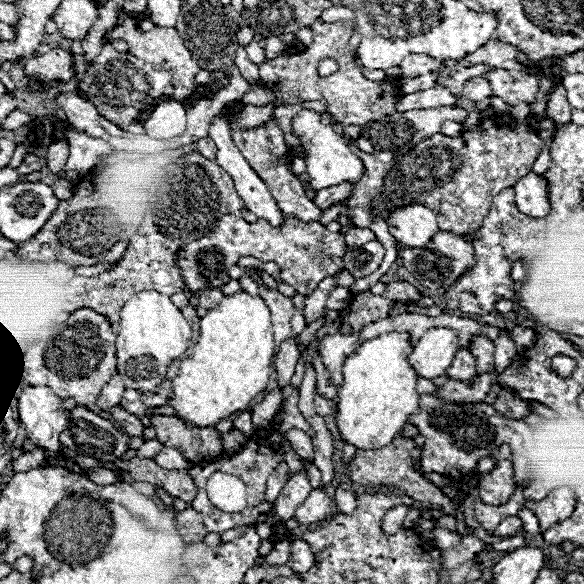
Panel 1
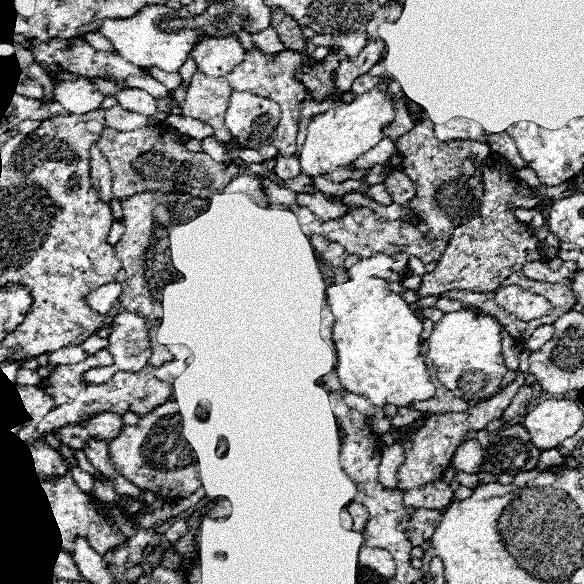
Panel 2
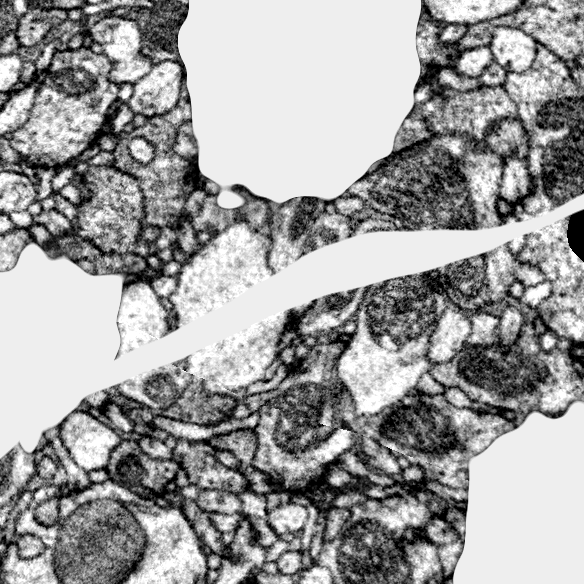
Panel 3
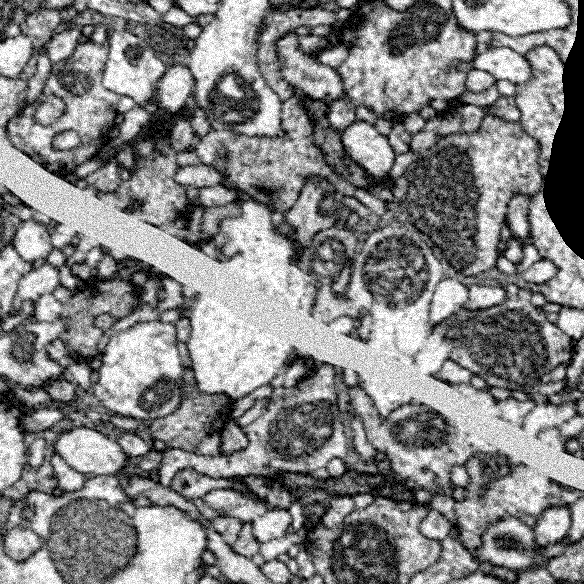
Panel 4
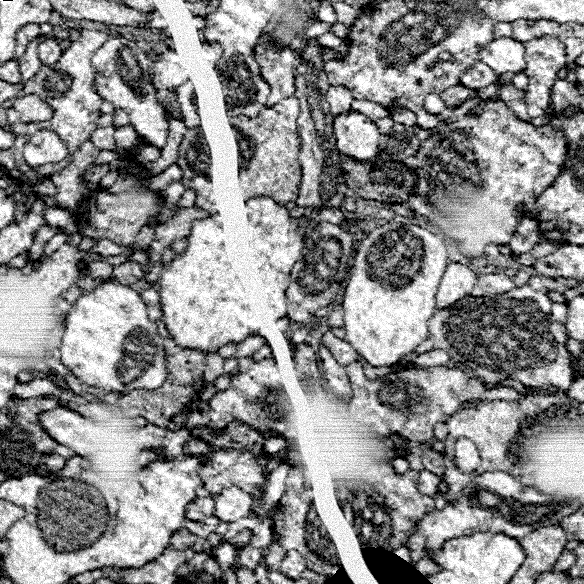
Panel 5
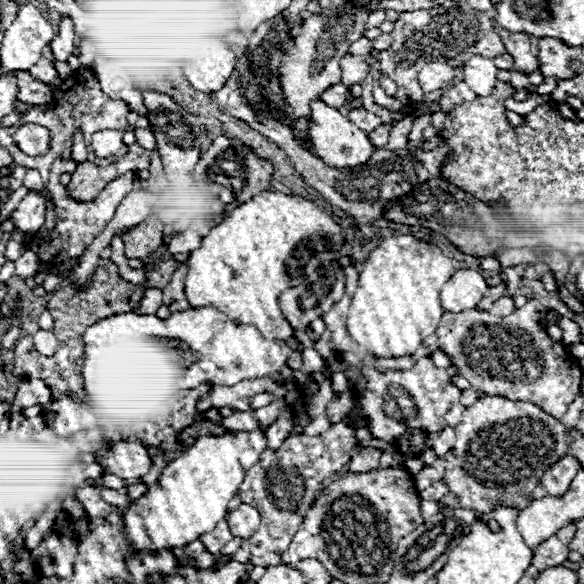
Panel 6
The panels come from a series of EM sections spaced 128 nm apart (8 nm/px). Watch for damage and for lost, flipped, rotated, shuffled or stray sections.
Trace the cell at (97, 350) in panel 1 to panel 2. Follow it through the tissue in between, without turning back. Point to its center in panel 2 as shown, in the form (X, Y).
(568, 363)

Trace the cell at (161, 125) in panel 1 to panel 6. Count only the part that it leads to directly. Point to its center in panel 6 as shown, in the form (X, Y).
(209, 62)

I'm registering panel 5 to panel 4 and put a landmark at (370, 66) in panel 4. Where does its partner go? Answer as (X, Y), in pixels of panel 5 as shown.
(372, 68)

